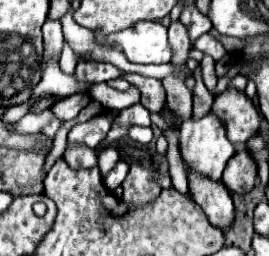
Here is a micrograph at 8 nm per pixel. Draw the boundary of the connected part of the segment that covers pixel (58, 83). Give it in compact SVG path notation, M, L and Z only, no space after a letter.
M50 60L42 80L38 82L38 86L34 88L32 96L30 96L30 110L32 114L36 112L44 112L48 106L52 106L56 102L56 98L62 96L70 96L76 92L86 92L86 84L80 82L76 76L68 76L64 74L59 67L59 60Z

